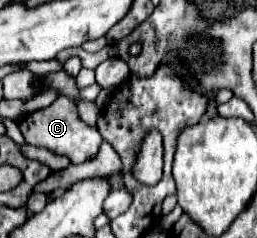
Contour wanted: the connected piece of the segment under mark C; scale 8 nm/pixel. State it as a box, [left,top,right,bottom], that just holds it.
[18,96,102,164]

